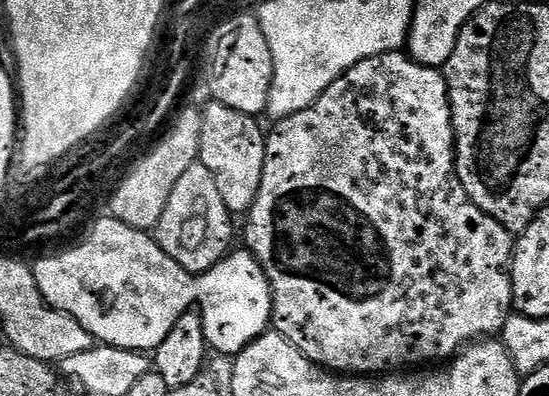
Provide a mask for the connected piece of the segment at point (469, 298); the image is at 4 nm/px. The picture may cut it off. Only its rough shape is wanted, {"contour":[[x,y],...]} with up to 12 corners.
{"contour":[[355,63],[267,136],[243,243],[333,373],[513,310],[443,70]]}

